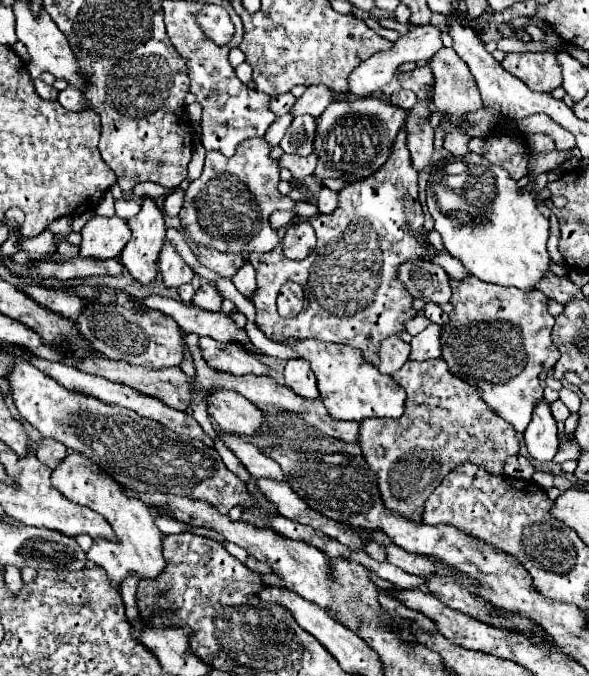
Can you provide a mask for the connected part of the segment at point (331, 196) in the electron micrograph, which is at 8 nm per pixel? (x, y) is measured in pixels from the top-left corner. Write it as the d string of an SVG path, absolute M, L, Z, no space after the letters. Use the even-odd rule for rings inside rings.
M322 188L316 200L320 214L332 214L332 210L336 210L336 200L338 200L336 192L332 192L330 188Z

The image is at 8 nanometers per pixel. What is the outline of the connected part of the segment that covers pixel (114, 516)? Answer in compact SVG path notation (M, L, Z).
M70 452L70 456L66 456L66 460L52 472L52 486L68 500L102 514L112 526L116 540L94 538L92 548L86 552L90 562L106 570L112 584L120 586L130 574L136 574L140 580L152 580L164 572L166 562L162 558L162 532L154 524L152 510L144 502L124 496L120 484L116 484L116 480L102 472L94 462L78 452Z

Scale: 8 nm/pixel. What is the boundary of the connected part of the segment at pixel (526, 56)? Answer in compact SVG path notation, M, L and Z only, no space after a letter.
M556 52L508 54L502 60L502 68L512 72L516 78L520 78L536 92L550 92L558 88L562 82L562 72L556 62Z

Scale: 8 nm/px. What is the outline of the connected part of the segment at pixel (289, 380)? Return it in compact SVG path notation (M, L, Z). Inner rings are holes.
M288 360L286 362L286 386L292 388L296 394L304 398L318 398L318 386L316 386L316 376L312 374L308 360Z

